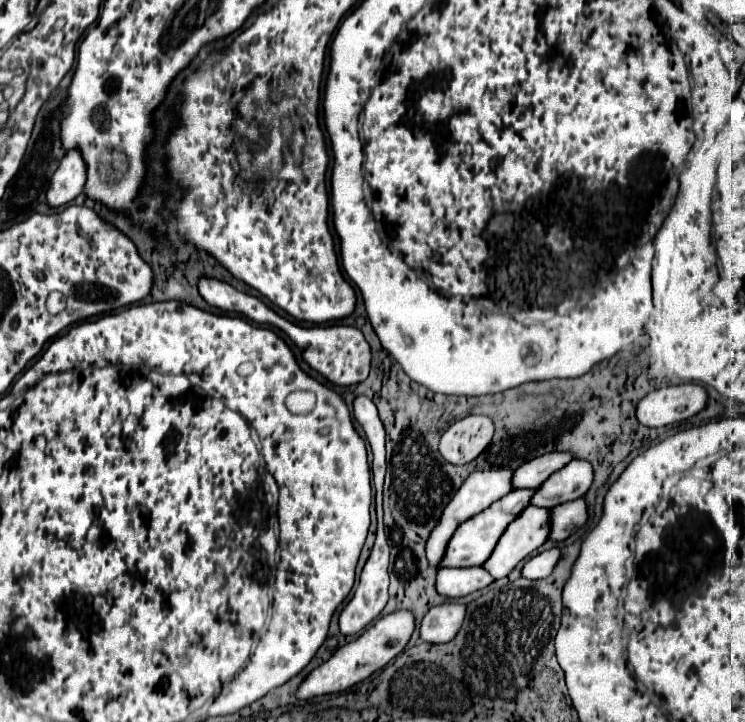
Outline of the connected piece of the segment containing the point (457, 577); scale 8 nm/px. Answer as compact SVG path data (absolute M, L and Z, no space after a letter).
M482 566L470 568L440 568L436 588L448 598L462 598L490 586L494 578Z

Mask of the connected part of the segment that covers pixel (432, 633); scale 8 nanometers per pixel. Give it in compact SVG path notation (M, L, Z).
M444 602L440 606L434 606L428 610L420 624L420 638L432 644L450 642L462 628L464 616L466 616L464 604Z

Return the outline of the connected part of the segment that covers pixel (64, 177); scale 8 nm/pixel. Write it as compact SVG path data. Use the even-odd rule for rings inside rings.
M70 150L64 160L60 162L58 170L50 178L48 190L46 190L46 202L50 208L60 208L68 202L72 202L86 182L86 166L80 154L76 150Z

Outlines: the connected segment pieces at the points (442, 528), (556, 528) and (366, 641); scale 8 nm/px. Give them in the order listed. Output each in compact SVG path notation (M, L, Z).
M496 468L496 470L476 470L474 474L470 474L466 480L464 480L464 486L456 492L456 496L452 498L452 502L446 506L446 510L444 510L444 514L442 514L442 518L440 518L440 526L436 526L436 530L432 530L432 538L428 538L428 550L426 550L426 554L428 554L428 562L432 562L432 566L438 566L440 562L442 562L442 558L444 558L444 550L446 550L446 546L448 546L448 542L450 542L450 538L454 536L454 532L456 532L456 528L462 524L462 522L466 522L468 518L472 518L472 516L476 516L478 512L482 512L482 510L486 510L492 502L496 502L496 500L500 500L502 496L506 496L508 492L512 492L512 470L508 470L508 468Z
M584 498L556 506L552 510L552 534L550 534L550 540L558 540L558 542L566 540L580 526L584 526L586 520L588 520L588 506L586 506Z
M396 610L396 612L390 612L382 618L378 618L362 636L358 636L356 640L338 648L330 656L330 660L326 660L316 670L312 670L312 674L296 690L296 696L306 700L306 698L312 698L312 696L342 692L342 690L366 680L372 672L386 666L392 658L396 658L406 648L410 636L414 632L414 626L416 626L416 618L410 610Z

